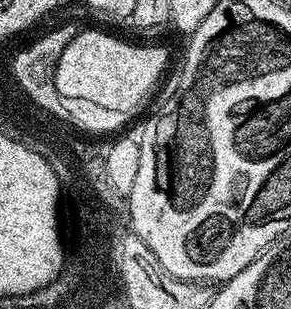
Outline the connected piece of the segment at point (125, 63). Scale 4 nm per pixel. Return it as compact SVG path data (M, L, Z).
M77 30L76 36L70 41L71 47L64 52L59 69L60 90L65 95L81 95L93 99L105 107L127 108L133 103L147 102L148 94L156 87L156 82L164 75L164 66L168 63L168 55L160 47L143 47L140 43L127 43L116 35L107 35L104 31Z

